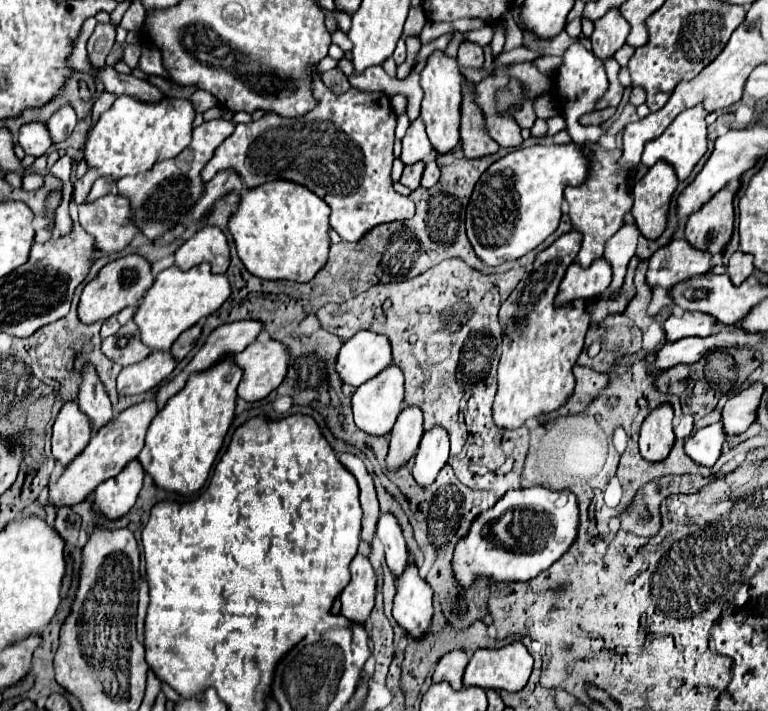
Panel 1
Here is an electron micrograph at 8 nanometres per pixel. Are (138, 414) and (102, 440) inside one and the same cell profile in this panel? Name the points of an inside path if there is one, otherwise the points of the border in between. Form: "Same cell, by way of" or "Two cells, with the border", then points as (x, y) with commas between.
Same cell, by way of (120, 425)

